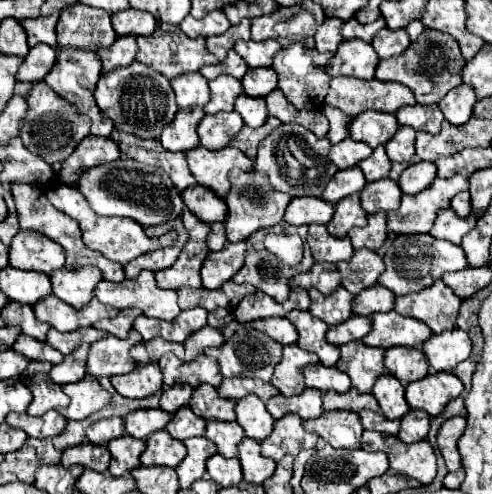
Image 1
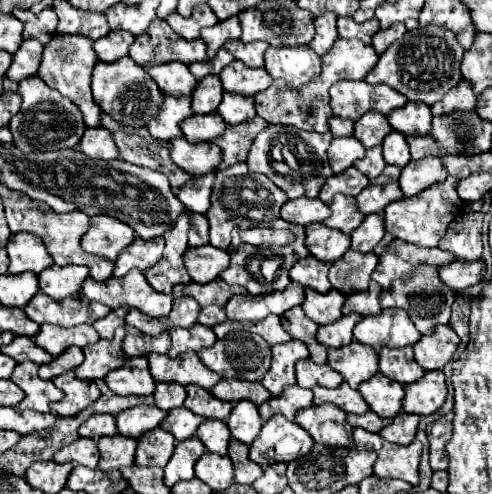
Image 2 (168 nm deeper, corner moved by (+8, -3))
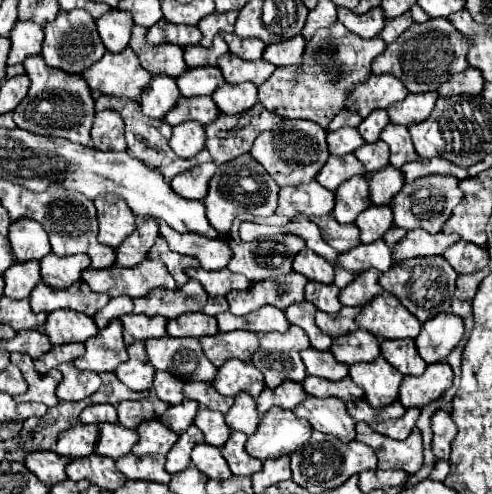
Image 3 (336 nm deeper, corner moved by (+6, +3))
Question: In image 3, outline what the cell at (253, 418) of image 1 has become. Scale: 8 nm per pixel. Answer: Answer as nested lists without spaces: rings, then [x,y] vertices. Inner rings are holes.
[[[242,392],[234,398],[234,406],[230,408],[230,412],[226,414],[226,424],[230,426],[230,430],[238,430],[244,432],[246,436],[252,436],[254,430],[258,428],[260,416],[256,410],[256,400]]]

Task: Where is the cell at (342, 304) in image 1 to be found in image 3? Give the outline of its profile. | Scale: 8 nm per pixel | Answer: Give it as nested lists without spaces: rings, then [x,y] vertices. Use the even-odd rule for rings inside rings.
[[[308,282],[306,284],[306,300],[312,302],[318,310],[334,314],[342,308],[342,304],[338,302],[338,294],[340,288],[334,284],[320,284],[320,282]]]

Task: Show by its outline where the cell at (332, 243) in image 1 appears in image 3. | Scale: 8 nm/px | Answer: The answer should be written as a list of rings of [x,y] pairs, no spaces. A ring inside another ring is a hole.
[[[324,216],[324,218],[310,218],[322,232],[322,238],[340,254],[358,246],[360,244],[360,230],[356,224],[338,224],[334,216]]]

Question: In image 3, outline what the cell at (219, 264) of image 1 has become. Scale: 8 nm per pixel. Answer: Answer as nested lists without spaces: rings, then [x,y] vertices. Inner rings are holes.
[[[158,222],[160,234],[166,238],[166,242],[170,242],[170,250],[196,258],[204,270],[222,270],[230,262],[232,250],[226,240],[206,238],[198,234],[180,234],[166,226],[166,222]]]

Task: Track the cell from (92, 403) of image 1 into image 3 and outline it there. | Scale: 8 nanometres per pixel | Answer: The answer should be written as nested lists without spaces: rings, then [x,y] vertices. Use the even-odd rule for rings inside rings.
[[[72,362],[60,364],[58,370],[62,372],[62,382],[56,388],[56,396],[62,402],[80,402],[82,398],[88,398],[90,394],[94,394],[102,384],[98,374],[82,372]]]

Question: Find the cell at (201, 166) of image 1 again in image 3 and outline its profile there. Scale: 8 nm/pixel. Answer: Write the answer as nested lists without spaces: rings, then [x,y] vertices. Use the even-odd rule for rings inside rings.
[[[184,122],[172,128],[170,148],[180,158],[192,158],[206,146],[206,132],[204,126],[198,122]]]

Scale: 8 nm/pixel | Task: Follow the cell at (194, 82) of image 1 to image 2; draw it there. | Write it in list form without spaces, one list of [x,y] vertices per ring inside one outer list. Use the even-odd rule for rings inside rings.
[[[166,62],[150,68],[146,66],[146,72],[152,76],[158,88],[170,96],[190,96],[196,86],[196,78],[190,74],[188,66],[180,62]]]

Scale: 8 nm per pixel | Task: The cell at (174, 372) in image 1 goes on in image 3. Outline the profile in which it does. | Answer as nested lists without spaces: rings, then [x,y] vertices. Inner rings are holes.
[[[150,338],[146,340],[146,352],[152,366],[176,368],[168,370],[176,378],[216,378],[218,368],[204,356],[196,338]]]

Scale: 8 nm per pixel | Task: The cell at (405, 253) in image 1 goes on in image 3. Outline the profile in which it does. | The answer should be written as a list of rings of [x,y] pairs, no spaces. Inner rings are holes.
[[[410,230],[406,236],[394,246],[392,250],[392,264],[416,258],[416,256],[428,256],[428,254],[442,254],[446,248],[456,244],[460,238],[458,234],[430,234],[426,230]]]

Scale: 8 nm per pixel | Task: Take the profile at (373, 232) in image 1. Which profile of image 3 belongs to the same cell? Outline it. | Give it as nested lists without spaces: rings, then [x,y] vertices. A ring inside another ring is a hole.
[[[370,206],[370,208],[366,208],[356,218],[356,226],[360,228],[362,244],[376,242],[392,226],[392,210],[390,210],[390,206]]]

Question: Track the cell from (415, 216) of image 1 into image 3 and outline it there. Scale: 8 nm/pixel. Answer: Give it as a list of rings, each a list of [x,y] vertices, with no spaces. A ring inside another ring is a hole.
[[[432,174],[432,176],[424,176],[418,178],[416,182],[404,184],[404,188],[394,196],[390,208],[394,212],[394,226],[400,226],[404,230],[416,230],[422,228],[430,234],[436,234],[442,230],[442,224],[446,222],[446,218],[450,218],[454,206],[462,200],[462,190],[458,188],[458,178],[454,176],[440,176],[440,174]]]

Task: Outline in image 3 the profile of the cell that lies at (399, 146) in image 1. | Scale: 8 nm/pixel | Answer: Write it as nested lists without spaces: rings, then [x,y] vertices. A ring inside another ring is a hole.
[[[388,124],[380,138],[390,146],[390,164],[394,168],[402,168],[406,162],[412,162],[412,160],[418,160],[418,154],[412,146],[412,140],[410,140],[410,134],[408,134],[408,128],[406,126],[398,126],[398,124]]]

